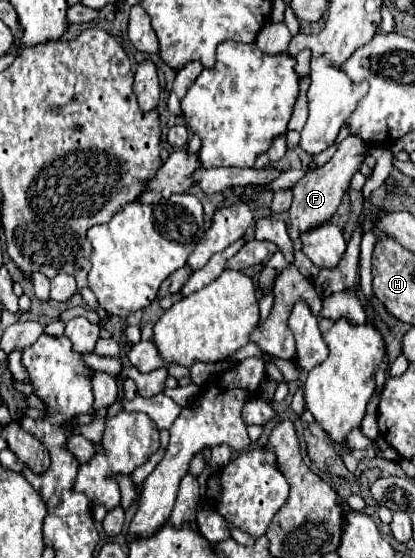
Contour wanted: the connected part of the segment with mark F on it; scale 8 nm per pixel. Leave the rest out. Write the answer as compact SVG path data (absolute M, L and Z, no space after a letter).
M347 136L335 156L321 168L309 172L305 178L301 178L295 186L293 186L293 206L289 210L289 236L293 240L293 246L295 250L301 248L301 242L299 242L299 234L313 228L313 226L319 226L323 222L327 222L333 212L337 210L341 198L343 198L343 192L349 188L349 180L353 176L353 172L359 170L361 166L361 160L363 160L363 148L365 148L365 142L361 138L355 138L355 136Z

